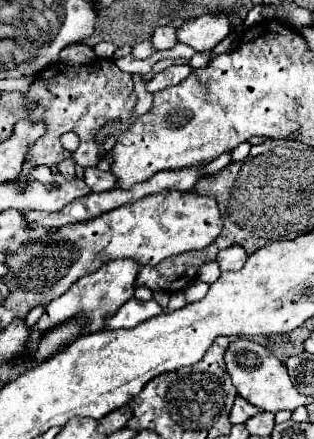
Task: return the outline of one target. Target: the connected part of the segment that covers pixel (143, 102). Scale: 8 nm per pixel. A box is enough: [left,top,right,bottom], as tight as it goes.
[132,74,153,117]

